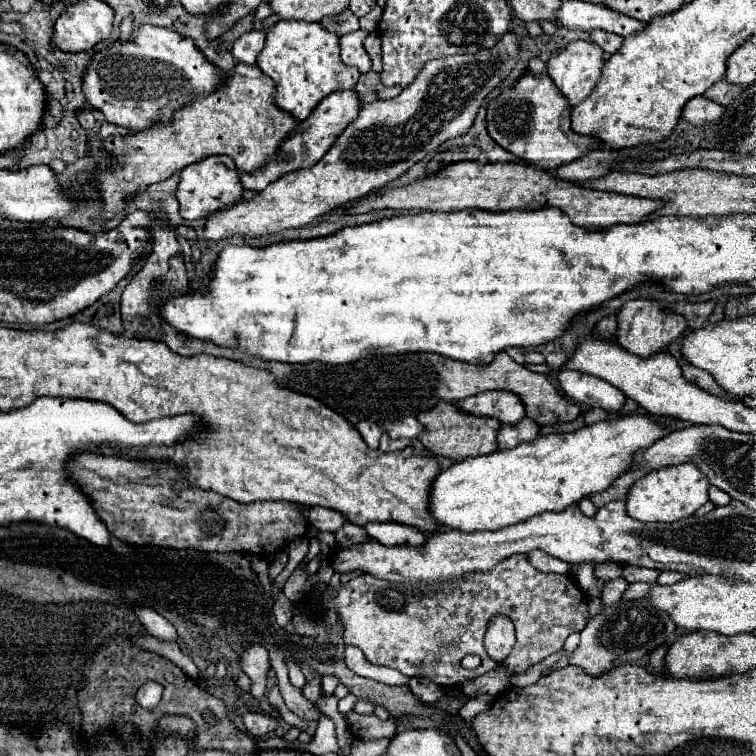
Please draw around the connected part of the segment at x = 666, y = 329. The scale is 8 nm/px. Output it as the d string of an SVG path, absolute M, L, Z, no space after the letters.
M640 297L640 299L626 301L626 305L618 313L618 333L616 333L618 343L630 353L636 353L640 357L650 357L658 353L658 349L664 349L666 345L670 345L670 341L682 335L684 331L686 331L686 321L682 321L682 317L678 317L676 313L666 311L660 305L660 301L654 301L654 299Z

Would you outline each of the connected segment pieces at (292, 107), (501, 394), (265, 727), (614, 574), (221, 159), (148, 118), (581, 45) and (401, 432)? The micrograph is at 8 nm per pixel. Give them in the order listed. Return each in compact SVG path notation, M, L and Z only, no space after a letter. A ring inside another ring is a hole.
M278 21L266 33L266 45L258 55L256 65L276 83L276 105L298 121L306 119L312 109L332 91L354 89L358 83L358 69L342 65L340 37L330 33L320 23Z
M484 391L458 401L458 407L474 415L490 415L506 425L518 425L526 413L520 397L512 391Z
M246 713L244 715L244 725L250 735L262 737L272 731L272 717L268 715L256 715L256 713Z
M614 562L602 563L596 567L594 575L604 582L613 581L622 576L622 566Z
M212 155L206 161L192 163L180 171L180 183L176 189L176 199L180 203L180 215L184 219L200 219L216 209L224 209L238 201L244 193L244 187L240 185L240 175L236 171L234 161L224 155Z
M152 25L134 27L130 43L116 43L110 49L102 49L92 55L92 63L84 75L84 93L86 99L104 113L110 123L122 125L130 131L146 131L154 125L168 125L178 109L194 101L196 97L208 97L224 85L220 69L206 61L204 53L194 45L192 39L182 37L170 29L160 29Z
M572 41L548 59L548 75L560 93L578 105L598 83L604 67L604 51L596 43Z
M406 417L406 419L400 419L400 421L394 421L394 423L386 423L384 425L390 439L418 439L422 435L422 425L414 419L414 417Z

